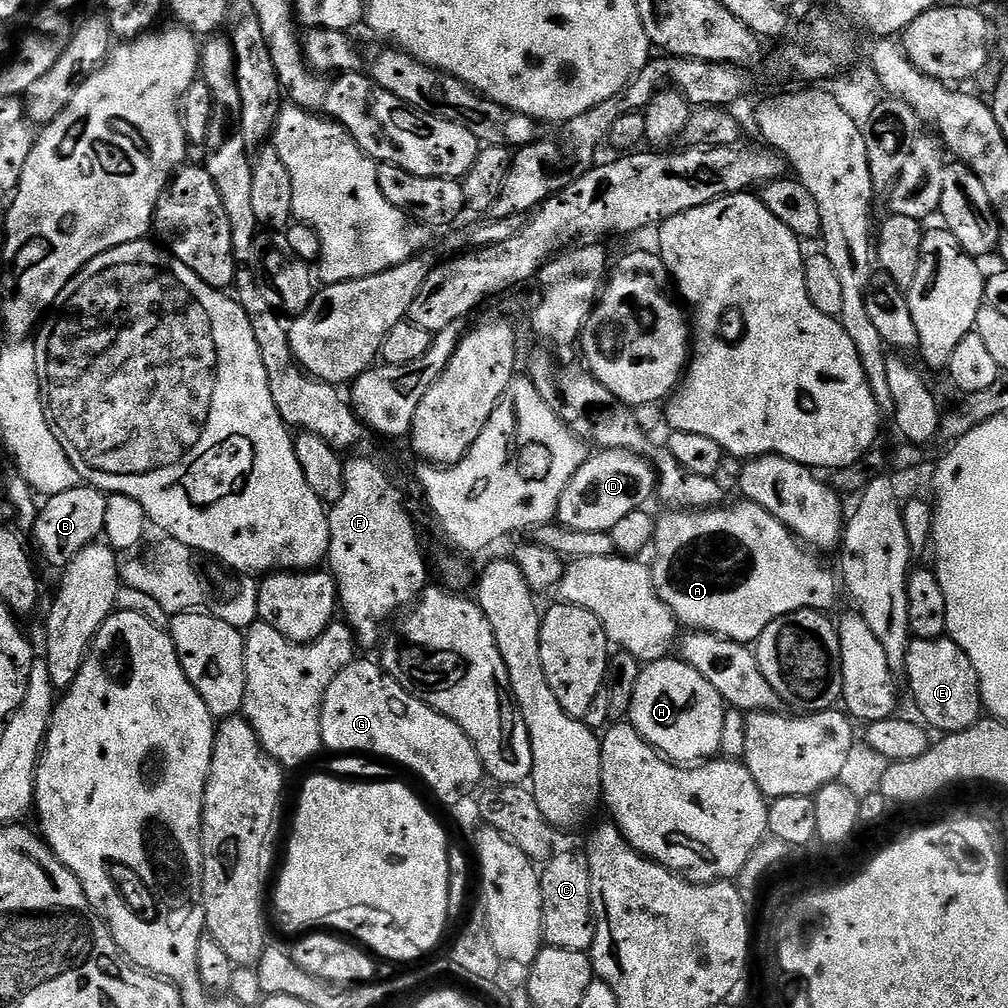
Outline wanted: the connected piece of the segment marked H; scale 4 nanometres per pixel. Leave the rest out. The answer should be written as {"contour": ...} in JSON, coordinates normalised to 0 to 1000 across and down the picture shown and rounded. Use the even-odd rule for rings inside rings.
{"contour":[[[677,653],[640,658],[629,681],[622,713],[656,750],[676,759],[701,756],[714,746],[720,699],[717,692]]]}

